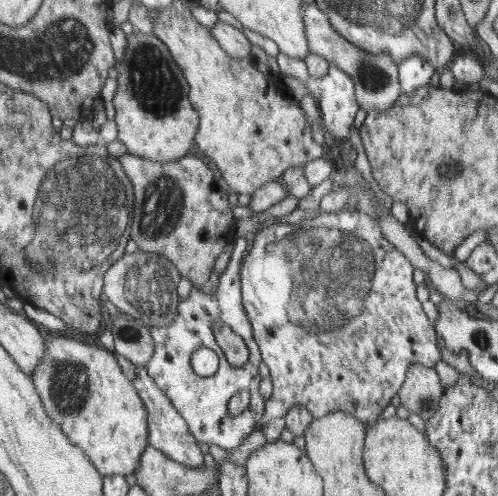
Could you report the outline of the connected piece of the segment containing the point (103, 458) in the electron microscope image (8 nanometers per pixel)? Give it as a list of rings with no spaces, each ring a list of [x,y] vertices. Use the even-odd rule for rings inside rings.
[[[49,333],[44,337],[47,338],[47,354],[36,366],[31,378],[35,381],[47,414],[59,423],[75,446],[84,451],[100,475],[125,477],[135,473],[140,467],[143,452],[149,446],[148,413],[135,385],[123,373],[116,355],[108,349],[100,349],[59,333]]]

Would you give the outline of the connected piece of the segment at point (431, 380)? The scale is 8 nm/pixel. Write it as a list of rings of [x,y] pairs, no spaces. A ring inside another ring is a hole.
[[[412,364],[398,392],[402,406],[424,421],[434,417],[443,398],[440,379],[434,367]]]

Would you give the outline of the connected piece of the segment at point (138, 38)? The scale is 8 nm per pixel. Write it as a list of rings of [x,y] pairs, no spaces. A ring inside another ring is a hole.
[[[135,30],[126,38],[128,40],[126,52],[120,62],[116,62],[118,87],[113,103],[116,108],[117,138],[126,145],[127,152],[131,155],[142,156],[154,162],[172,162],[194,154],[200,120],[199,112],[191,104],[190,83],[187,81],[187,76],[180,70],[176,59],[167,50],[166,44],[153,34],[148,36]]]

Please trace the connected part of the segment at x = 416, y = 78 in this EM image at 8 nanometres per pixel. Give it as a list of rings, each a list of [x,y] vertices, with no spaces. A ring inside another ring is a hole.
[[[412,55],[400,61],[398,80],[404,93],[414,93],[418,88],[428,85],[435,72],[432,63],[426,62],[422,55]]]

